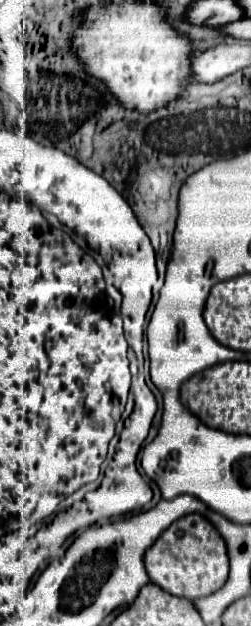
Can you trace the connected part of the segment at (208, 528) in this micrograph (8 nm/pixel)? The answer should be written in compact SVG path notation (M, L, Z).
M187 514L175 520L145 552L145 568L157 586L173 596L197 600L217 592L229 574L229 558L225 540L215 526L201 514Z

